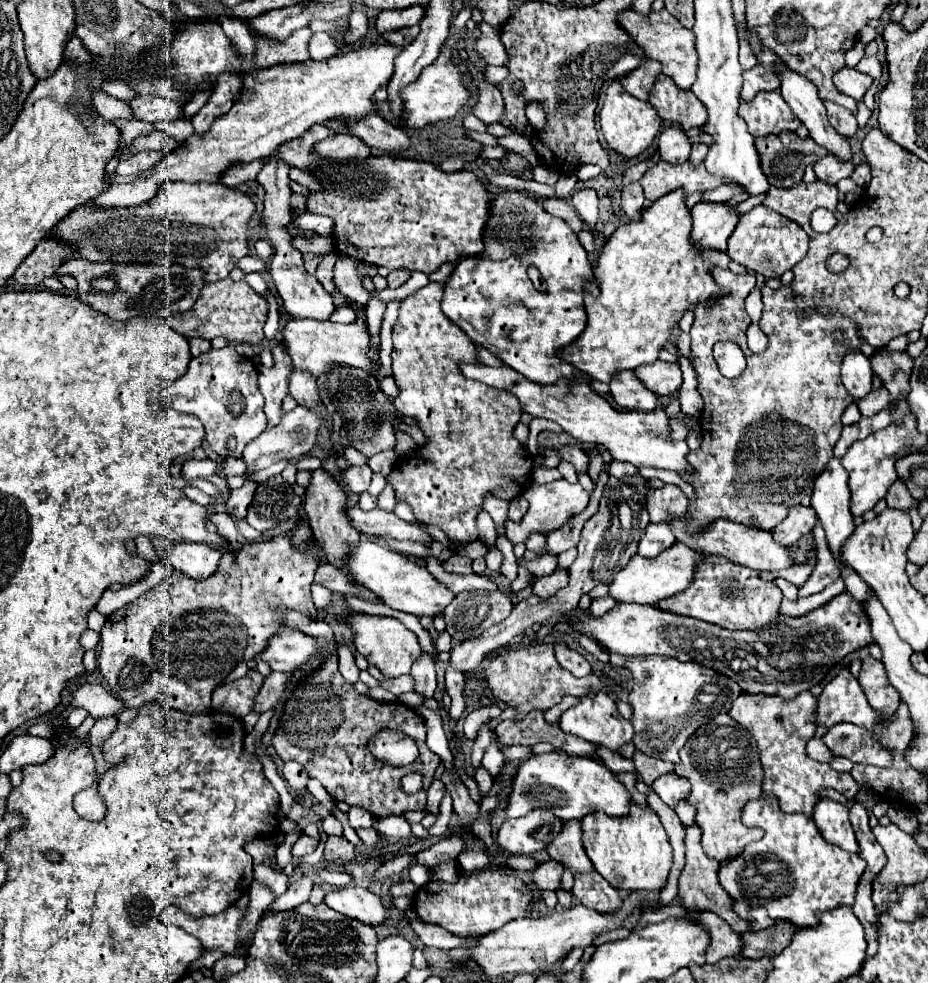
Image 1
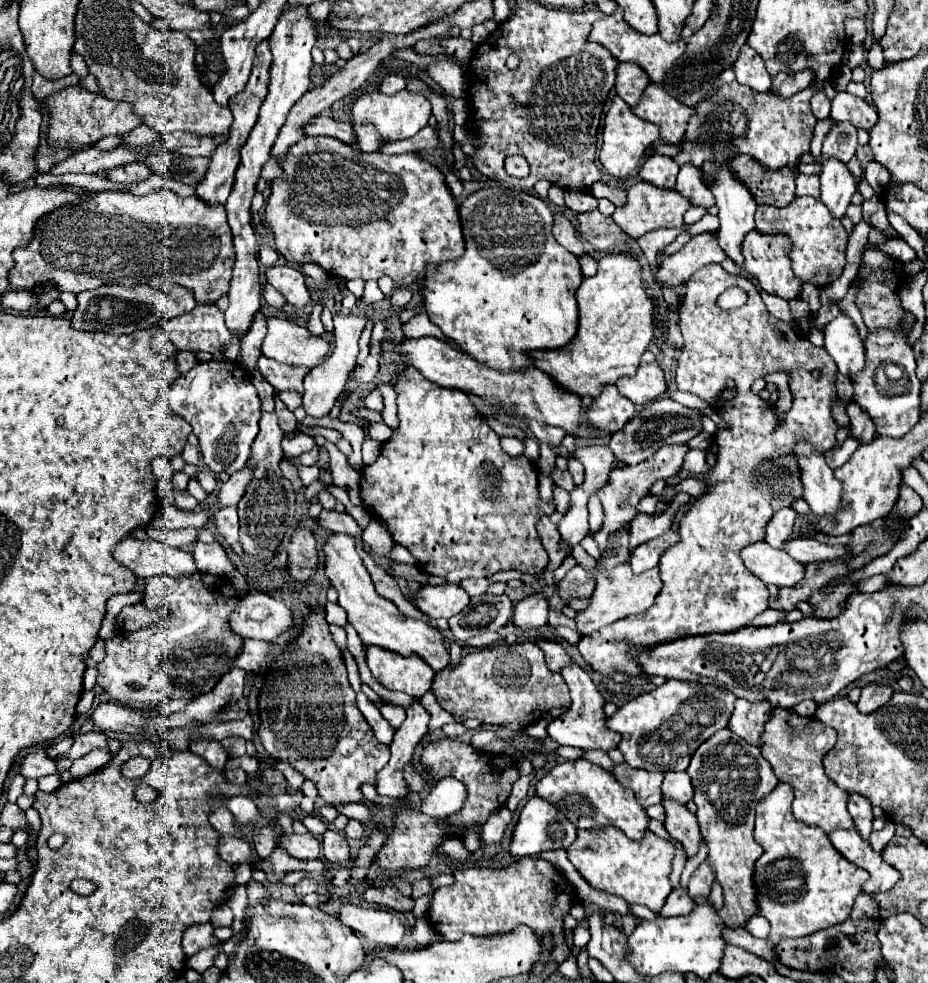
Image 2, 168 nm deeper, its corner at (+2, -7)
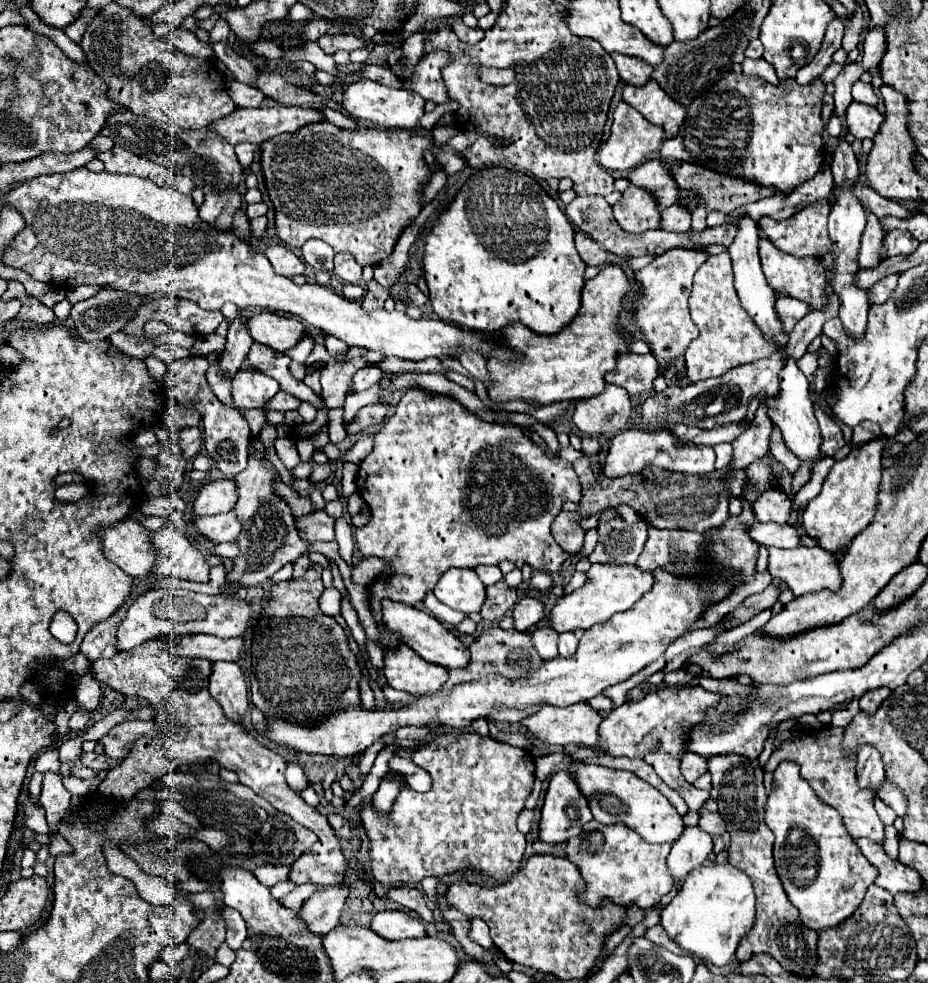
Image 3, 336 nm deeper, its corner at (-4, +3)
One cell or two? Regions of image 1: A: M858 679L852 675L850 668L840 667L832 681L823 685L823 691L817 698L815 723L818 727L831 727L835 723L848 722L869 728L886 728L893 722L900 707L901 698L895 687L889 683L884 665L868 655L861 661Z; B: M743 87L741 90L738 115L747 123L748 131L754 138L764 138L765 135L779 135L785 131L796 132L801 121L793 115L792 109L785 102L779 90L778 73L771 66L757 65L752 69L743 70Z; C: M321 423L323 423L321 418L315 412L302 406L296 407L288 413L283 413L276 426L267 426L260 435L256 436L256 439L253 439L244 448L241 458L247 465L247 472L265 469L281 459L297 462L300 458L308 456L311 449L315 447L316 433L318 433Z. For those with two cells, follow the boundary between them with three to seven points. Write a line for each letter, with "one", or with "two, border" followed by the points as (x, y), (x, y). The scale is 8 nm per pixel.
A: two, border (858, 679), (857, 681), (867, 703), (878, 718), (876, 726)
B: two, border (778, 88), (761, 90), (750, 100), (742, 101)
C: one

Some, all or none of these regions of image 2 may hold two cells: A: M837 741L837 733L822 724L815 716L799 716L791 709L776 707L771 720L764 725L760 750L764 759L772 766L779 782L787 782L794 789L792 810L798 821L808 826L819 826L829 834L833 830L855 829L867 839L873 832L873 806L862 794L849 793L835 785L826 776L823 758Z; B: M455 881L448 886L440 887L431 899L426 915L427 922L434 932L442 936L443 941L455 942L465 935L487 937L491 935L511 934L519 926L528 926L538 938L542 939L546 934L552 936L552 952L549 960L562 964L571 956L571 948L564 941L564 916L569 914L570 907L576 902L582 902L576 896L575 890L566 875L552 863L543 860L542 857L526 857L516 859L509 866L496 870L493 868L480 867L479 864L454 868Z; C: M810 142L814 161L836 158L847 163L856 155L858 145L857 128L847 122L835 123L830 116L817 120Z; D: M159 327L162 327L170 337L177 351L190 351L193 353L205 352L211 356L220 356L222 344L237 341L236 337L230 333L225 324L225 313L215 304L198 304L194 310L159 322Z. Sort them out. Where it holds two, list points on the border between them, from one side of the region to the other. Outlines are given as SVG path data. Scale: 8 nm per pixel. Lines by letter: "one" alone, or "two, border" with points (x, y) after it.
A: two, border (848, 794), (846, 807), (855, 828)
B: one
C: two, border (834, 122), (822, 142), (820, 149), (821, 159)
D: one

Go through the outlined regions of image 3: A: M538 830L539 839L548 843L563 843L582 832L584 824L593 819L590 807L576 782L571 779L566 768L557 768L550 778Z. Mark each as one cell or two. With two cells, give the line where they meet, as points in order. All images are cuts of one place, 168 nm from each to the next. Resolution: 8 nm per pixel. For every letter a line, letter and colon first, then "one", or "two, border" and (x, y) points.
A: one

